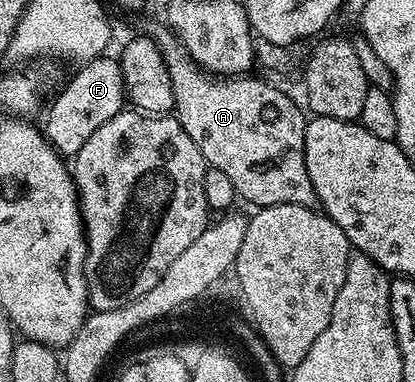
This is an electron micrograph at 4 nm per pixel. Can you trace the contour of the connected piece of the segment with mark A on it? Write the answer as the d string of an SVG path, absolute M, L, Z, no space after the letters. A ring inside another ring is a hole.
M170 28L162 29L157 32L154 31L153 37L156 44L161 48L161 56L165 56L165 68L169 68L169 81L173 83L173 100L175 101L173 116L181 124L181 128L185 128L185 133L189 135L189 140L193 140L193 144L197 144L197 148L201 152L204 160L207 161L208 167L217 172L225 172L225 176L229 176L229 181L233 184L236 195L242 201L244 198L245 201L252 202L252 207L262 208L265 206L276 206L277 204L297 204L298 206L318 207L319 198L315 194L313 180L309 180L309 170L305 168L305 128L307 127L308 119L306 117L303 118L303 114L305 115L304 107L300 103L299 107L285 91L278 90L273 83L266 82L263 78L208 74L207 71L201 69L189 56L187 49L179 42L179 37Z

